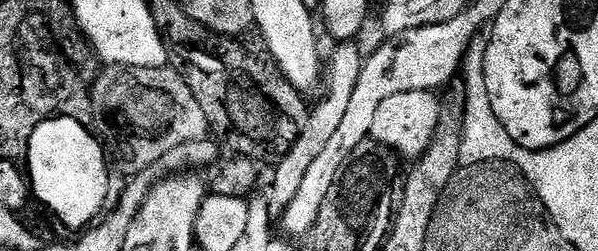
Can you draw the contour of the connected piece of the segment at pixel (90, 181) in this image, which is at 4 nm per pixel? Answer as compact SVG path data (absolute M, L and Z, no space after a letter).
M74 115L63 116L57 123L39 128L34 134L31 160L25 164L25 172L34 197L36 194L67 227L83 230L93 222L107 194L105 180L94 166L95 152L87 141L91 132L75 119Z

